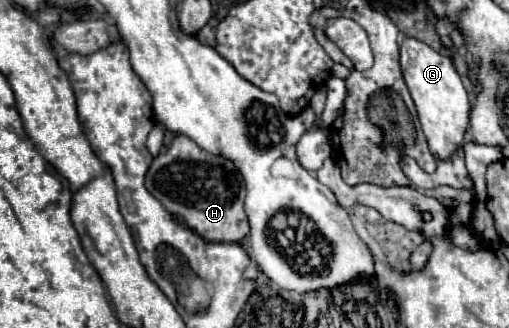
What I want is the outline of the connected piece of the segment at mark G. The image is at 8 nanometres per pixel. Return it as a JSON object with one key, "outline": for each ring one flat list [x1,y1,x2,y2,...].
{"outline":[[410,36,400,38,400,68,406,86,412,94,412,100,416,104,418,120,430,144,430,152,446,160,456,152,458,144,464,142,464,134,470,118,470,98,462,84,462,78,456,72,450,56,444,56,434,48,430,48,428,44]]}

